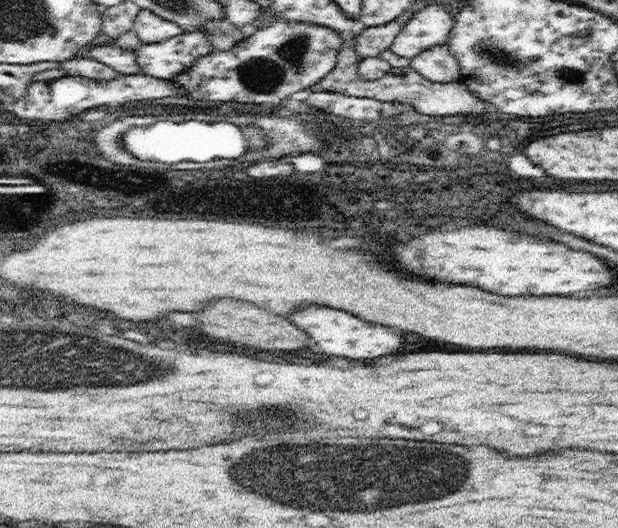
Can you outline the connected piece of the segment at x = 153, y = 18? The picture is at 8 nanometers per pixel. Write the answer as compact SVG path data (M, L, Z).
M142 9L138 13L133 29L137 32L142 45L158 43L185 32L175 22L164 20L147 9Z

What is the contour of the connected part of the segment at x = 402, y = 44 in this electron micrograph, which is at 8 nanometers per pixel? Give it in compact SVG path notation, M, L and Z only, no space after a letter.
M430 4L405 24L391 44L392 52L412 60L421 52L448 42L456 8Z

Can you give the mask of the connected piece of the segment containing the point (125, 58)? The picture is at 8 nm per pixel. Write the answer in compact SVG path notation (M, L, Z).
M116 44L95 45L87 52L87 56L107 64L110 68L117 70L120 75L144 73L137 64L135 49L123 49Z

